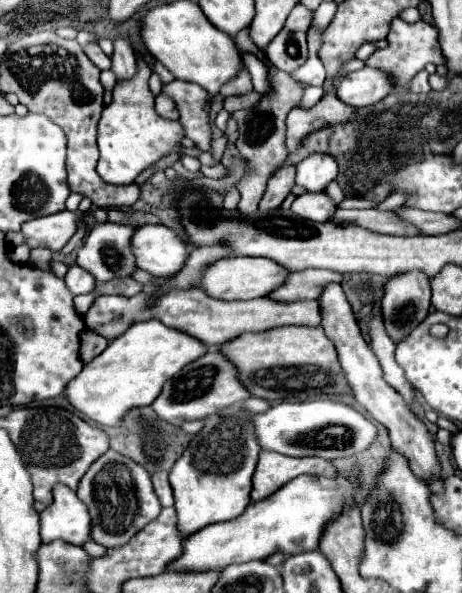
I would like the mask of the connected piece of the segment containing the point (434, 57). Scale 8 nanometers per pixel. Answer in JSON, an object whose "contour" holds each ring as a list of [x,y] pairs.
{"contour":[[[395,18],[391,22],[391,30],[389,30],[389,46],[383,48],[383,50],[377,50],[373,52],[369,58],[367,58],[367,66],[373,66],[373,68],[381,68],[385,72],[389,72],[393,76],[393,82],[395,82],[395,88],[397,90],[407,90],[407,84],[409,80],[419,72],[423,70],[429,62],[433,64],[441,64],[443,62],[443,54],[441,54],[441,48],[439,48],[439,32],[435,26],[429,26],[427,22],[419,20],[415,24],[407,24],[403,22],[401,18]]]}

